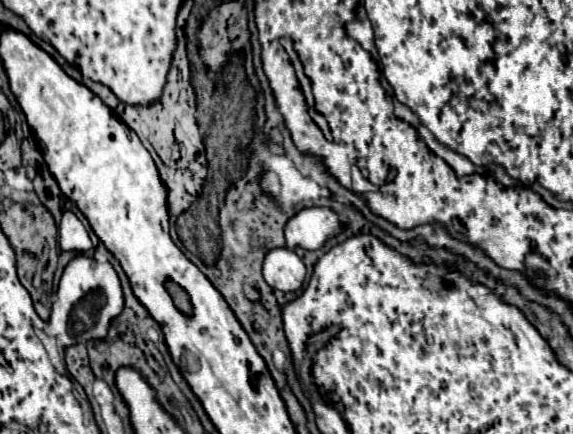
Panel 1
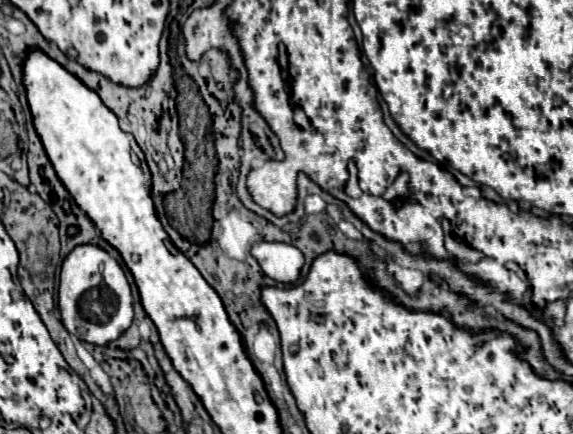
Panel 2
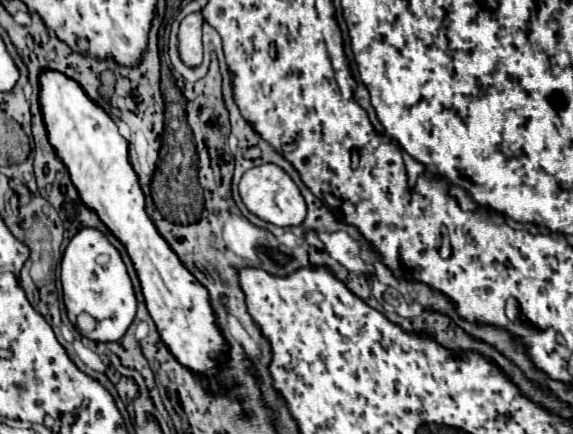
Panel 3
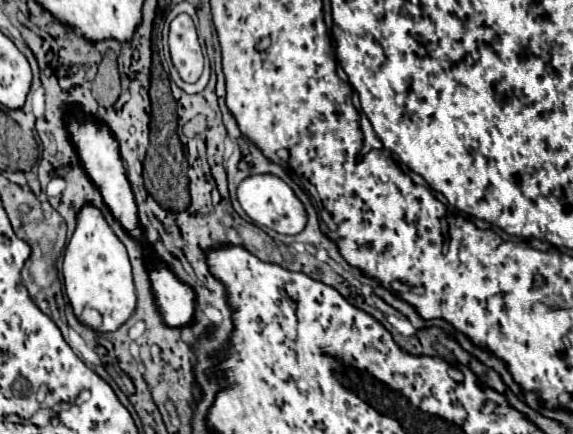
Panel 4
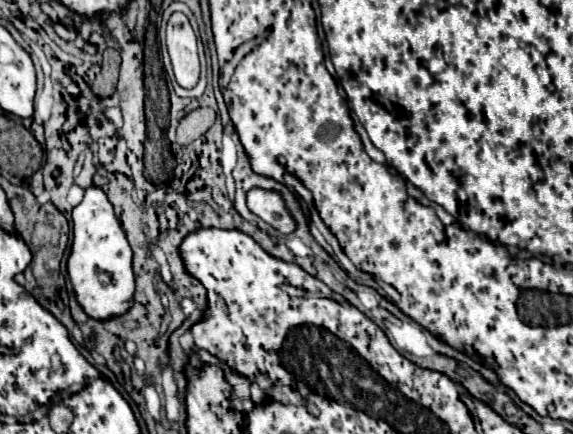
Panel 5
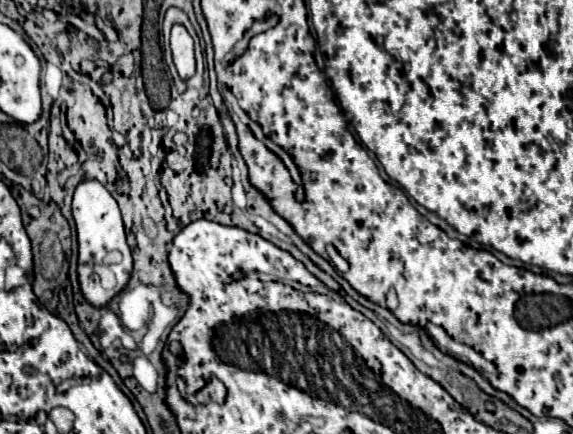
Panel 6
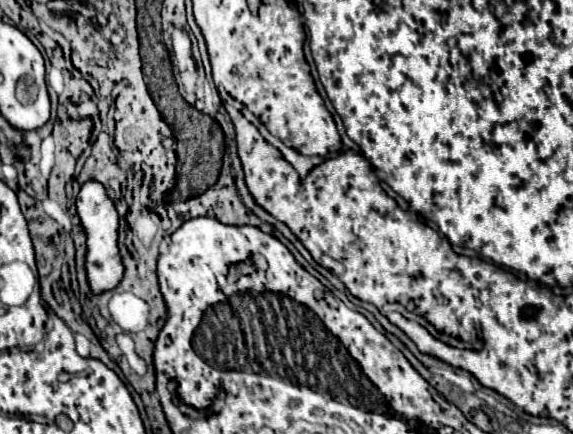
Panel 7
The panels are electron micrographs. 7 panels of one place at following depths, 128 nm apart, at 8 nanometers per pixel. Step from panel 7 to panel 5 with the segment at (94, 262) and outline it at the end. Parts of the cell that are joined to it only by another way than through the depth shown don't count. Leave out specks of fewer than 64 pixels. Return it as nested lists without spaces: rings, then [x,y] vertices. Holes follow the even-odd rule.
[[[96,186],[86,188],[82,202],[72,210],[72,220],[74,242],[72,254],[68,258],[68,276],[80,306],[88,316],[96,320],[108,320],[114,314],[126,312],[132,304],[132,294],[135,292],[133,251],[106,192]]]

